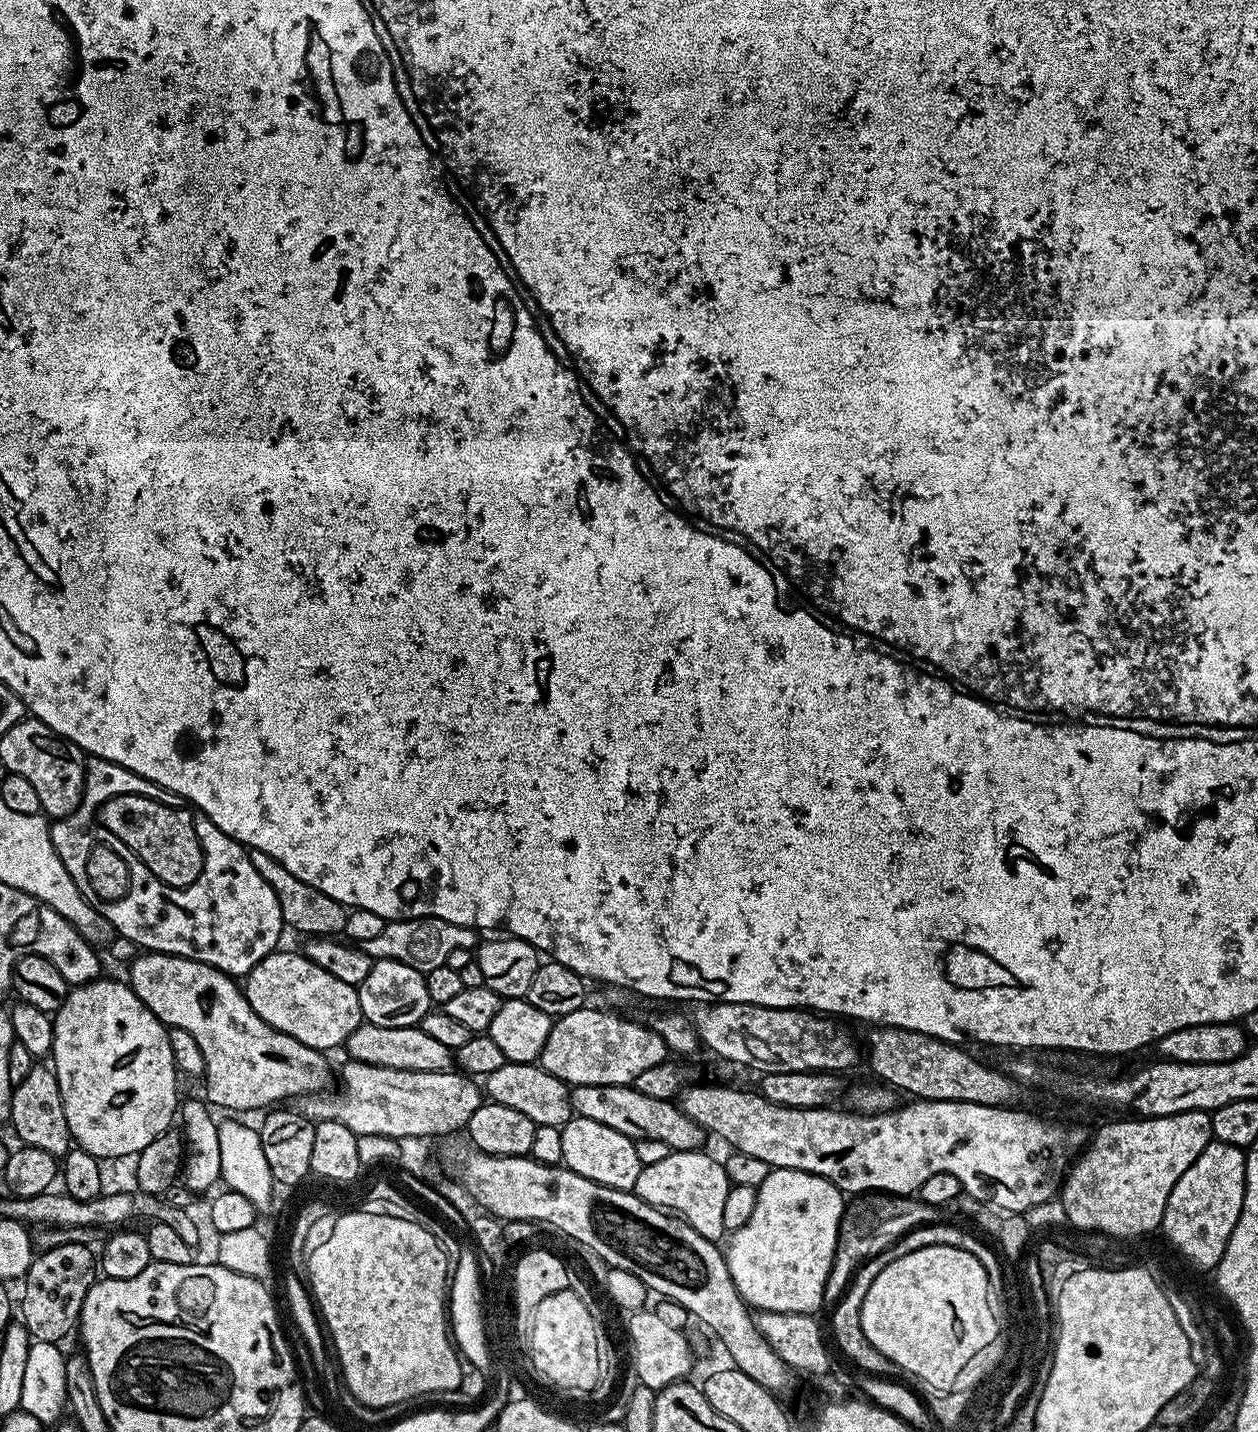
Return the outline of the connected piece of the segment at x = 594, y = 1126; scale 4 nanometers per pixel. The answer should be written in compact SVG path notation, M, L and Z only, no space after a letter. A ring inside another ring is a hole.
M577 1115L564 1123L560 1133L563 1167L574 1170L574 1174L582 1174L582 1178L590 1178L602 1186L610 1186L623 1192L635 1189L642 1167L635 1140L626 1134L618 1134L618 1130L610 1130L610 1126L602 1126L602 1122L593 1122L590 1118Z

